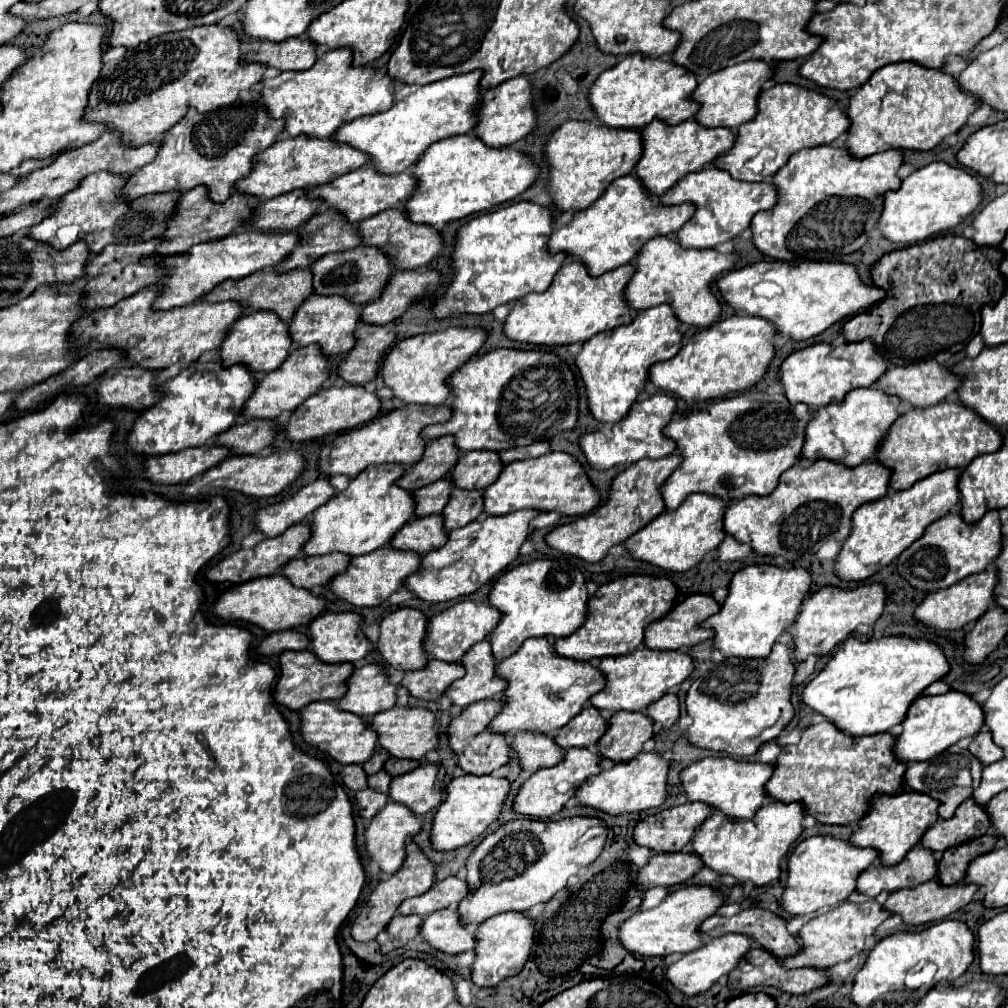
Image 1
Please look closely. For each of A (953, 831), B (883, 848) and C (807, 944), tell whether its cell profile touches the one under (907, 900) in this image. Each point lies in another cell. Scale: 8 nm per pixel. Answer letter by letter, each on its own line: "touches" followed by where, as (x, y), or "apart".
A: apart
B: apart
C: touches (885, 909)

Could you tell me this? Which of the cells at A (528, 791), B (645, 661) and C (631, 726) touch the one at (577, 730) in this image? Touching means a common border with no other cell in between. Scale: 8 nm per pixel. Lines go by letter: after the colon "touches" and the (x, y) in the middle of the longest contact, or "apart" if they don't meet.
A: touches (576, 746)
B: touches (598, 709)
C: touches (604, 731)

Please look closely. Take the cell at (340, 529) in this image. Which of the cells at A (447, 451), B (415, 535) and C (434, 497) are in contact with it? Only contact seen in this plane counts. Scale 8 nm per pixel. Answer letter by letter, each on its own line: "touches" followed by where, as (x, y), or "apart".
A: touches (398, 485)
B: touches (398, 530)
C: touches (414, 504)

